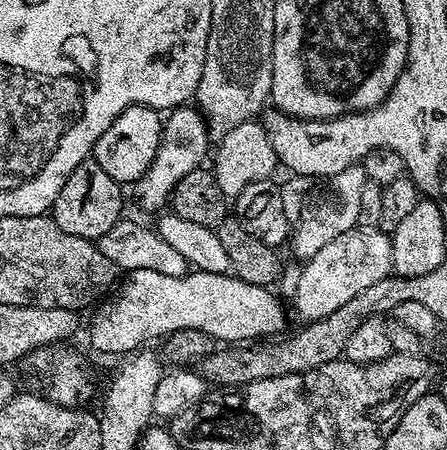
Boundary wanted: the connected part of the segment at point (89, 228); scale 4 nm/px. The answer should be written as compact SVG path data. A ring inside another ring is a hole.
M93 159L81 162L65 179L65 187L57 195L54 205L49 210L49 216L69 235L77 235L86 241L98 242L124 216L123 213L124 186L108 175Z

